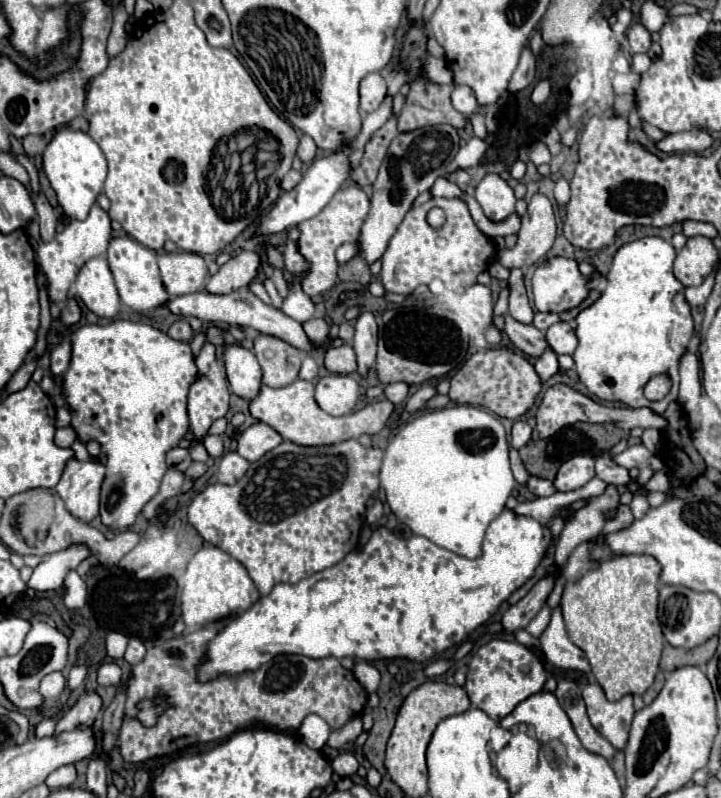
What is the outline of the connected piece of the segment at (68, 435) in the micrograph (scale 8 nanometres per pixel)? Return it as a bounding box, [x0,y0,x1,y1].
[54,426,78,446]

